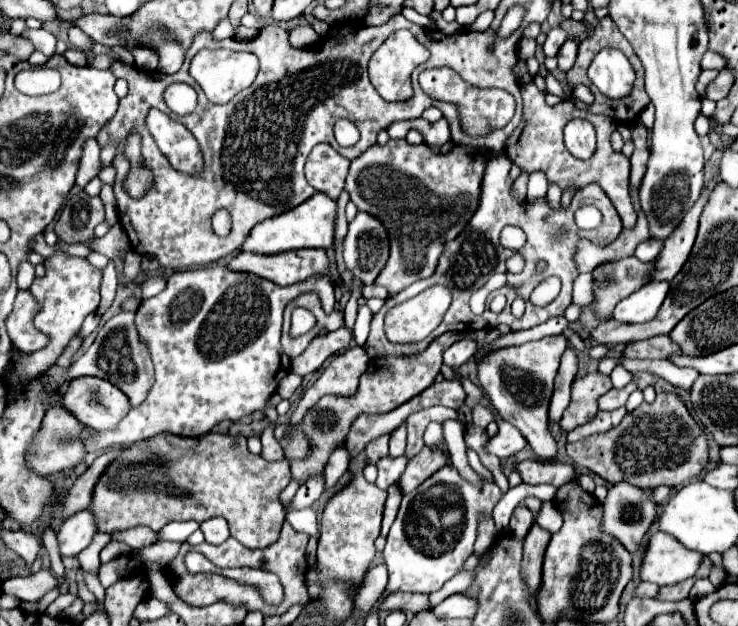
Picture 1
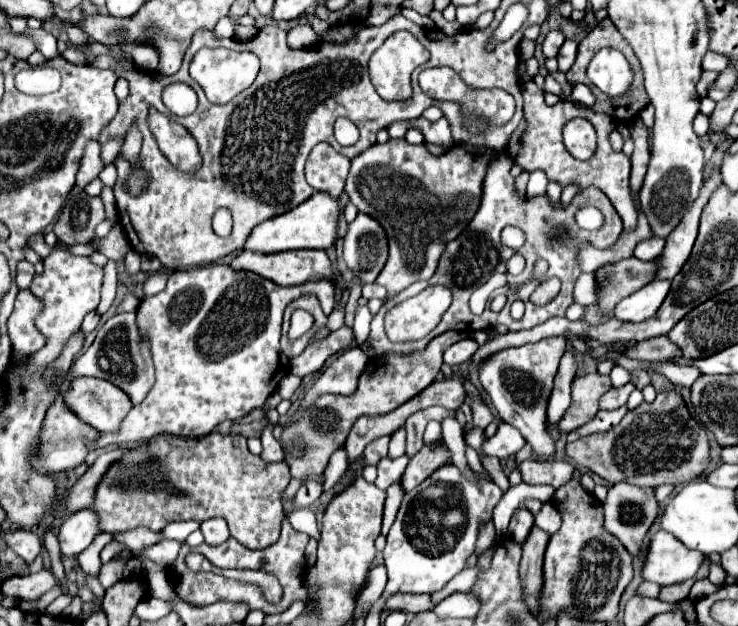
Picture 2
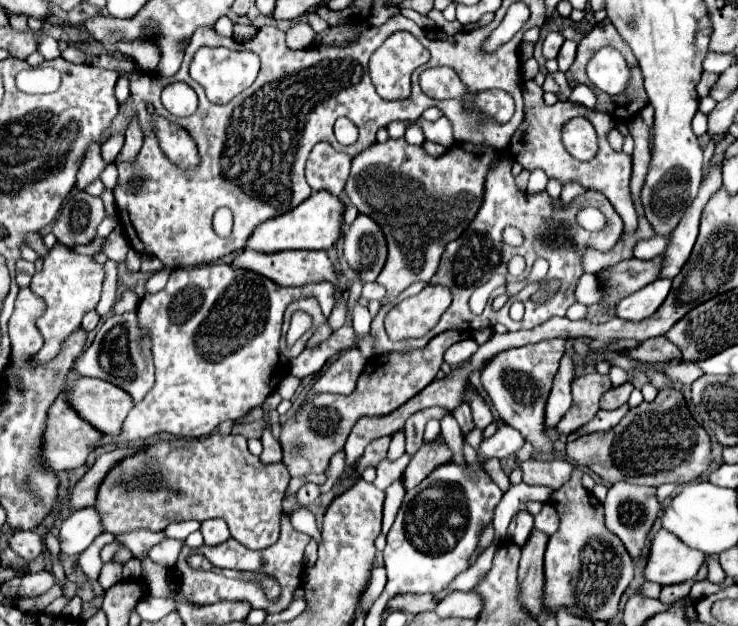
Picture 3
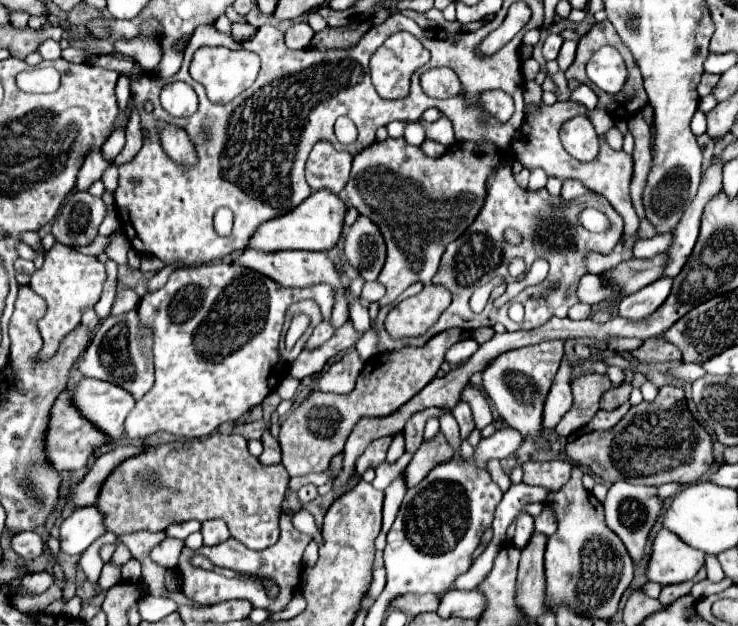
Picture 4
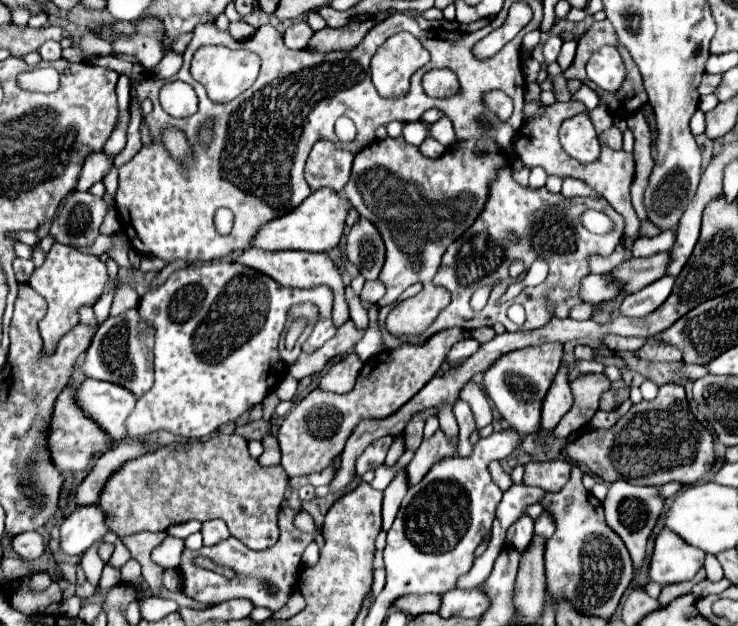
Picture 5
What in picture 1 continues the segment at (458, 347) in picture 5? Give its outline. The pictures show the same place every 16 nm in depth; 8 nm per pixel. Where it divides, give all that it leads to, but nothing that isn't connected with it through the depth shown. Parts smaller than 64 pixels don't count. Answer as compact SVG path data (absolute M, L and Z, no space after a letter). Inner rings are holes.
M458 340L444 352L444 364L458 368L464 362L468 362L476 354L476 350L478 350L478 344L474 340Z

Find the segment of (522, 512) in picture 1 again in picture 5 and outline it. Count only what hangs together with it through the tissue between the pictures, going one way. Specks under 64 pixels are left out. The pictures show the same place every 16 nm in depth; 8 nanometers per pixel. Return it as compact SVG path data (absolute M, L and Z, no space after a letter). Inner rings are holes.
M524 514L518 522L514 522L508 528L506 546L512 546L512 548L516 548L522 554L522 552L528 550L528 544L530 544L532 538L534 538L534 522Z

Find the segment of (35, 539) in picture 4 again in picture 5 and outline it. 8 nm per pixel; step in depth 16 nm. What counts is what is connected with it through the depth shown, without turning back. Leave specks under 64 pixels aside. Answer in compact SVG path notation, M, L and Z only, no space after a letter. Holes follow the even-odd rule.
M24 532L12 540L12 550L20 558L32 562L32 560L38 560L48 550L48 542L38 532Z

